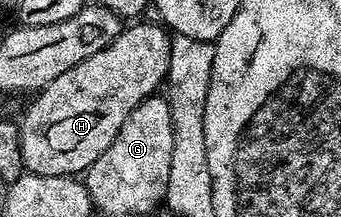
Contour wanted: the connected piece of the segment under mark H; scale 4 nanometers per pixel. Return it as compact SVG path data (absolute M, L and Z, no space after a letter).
M157 21L126 26L106 48L80 61L37 91L32 96L33 104L26 109L25 116L19 119L24 170L30 175L74 177L88 171L92 163L103 157L103 149L115 141L115 133L123 129L123 121L131 117L131 109L135 109L135 105L149 98L164 84L171 61L170 38L170 32Z

